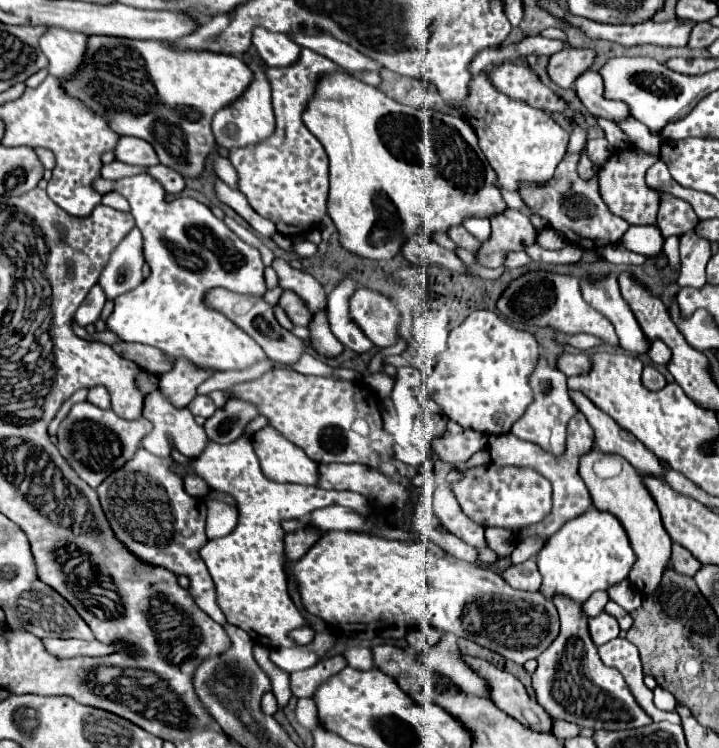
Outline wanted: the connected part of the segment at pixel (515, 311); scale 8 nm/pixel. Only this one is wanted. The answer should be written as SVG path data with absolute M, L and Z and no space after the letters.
M533 270L527 272L513 282L501 292L497 300L497 310L503 314L503 318L515 326L515 328L555 328L565 334L593 334L597 338L603 338L609 346L619 346L617 334L613 330L613 324L595 308L591 308L579 288L579 280L567 274L555 274L555 272L545 272L545 270Z

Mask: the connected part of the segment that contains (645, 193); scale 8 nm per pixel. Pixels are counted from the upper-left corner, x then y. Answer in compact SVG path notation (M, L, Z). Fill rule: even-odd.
M625 148L625 150L617 150L615 154L609 156L609 160L605 164L599 166L597 172L597 180L599 180L599 192L603 202L607 204L607 208L627 220L629 224L657 224L657 212L659 212L659 192L651 190L645 184L645 172L649 166L653 166L657 162L657 158L653 154L647 154L639 148Z

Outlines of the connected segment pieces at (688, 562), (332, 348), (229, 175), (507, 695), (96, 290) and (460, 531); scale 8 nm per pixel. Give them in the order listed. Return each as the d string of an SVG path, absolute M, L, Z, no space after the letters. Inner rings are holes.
M673 544L673 552L671 552L671 566L679 572L679 574L689 574L693 576L699 570L699 562L693 558L693 554L689 554L689 550L685 550L681 544Z
M315 314L309 322L309 342L313 346L313 350L325 358L335 358L343 352L341 342L337 342L337 338L333 338L331 330L329 330L329 322L327 322L327 314Z
M215 156L215 160L213 160L213 168L215 168L215 174L217 174L223 182L229 182L231 186L237 188L237 172L235 172L235 168L231 166L231 162L229 162L227 158L223 158L223 156Z
M463 656L463 662L487 682L489 698L497 708L517 718L523 726L551 732L549 714L535 700L529 698L525 686L513 674L493 666L483 658Z
M95 284L87 298L83 300L83 304L79 306L79 310L75 312L75 320L79 326L89 326L89 324L95 324L101 316L101 310L103 310L103 304L105 304L105 292L101 290L99 284Z
M441 486L435 490L433 494L433 510L435 514L441 518L441 522L445 524L445 528L459 536L461 540L465 540L467 544L473 544L479 550L479 560L481 562L495 562L497 554L491 552L485 546L485 536L479 526L473 526L473 522L469 522L469 518L461 512L461 508L457 506L457 500L453 498L453 494L447 490L447 486Z

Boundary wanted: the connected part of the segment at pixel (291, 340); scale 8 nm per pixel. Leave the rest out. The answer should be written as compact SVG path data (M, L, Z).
M215 288L207 294L205 302L207 302L207 306L211 306L211 308L219 310L221 314L225 314L241 330L245 330L265 350L265 354L271 360L289 366L303 354L303 340L293 336L289 330L281 328L281 324L273 316L273 306L269 306L263 298L259 298L259 296L241 296L241 294L235 294L235 292L227 292L223 288Z

